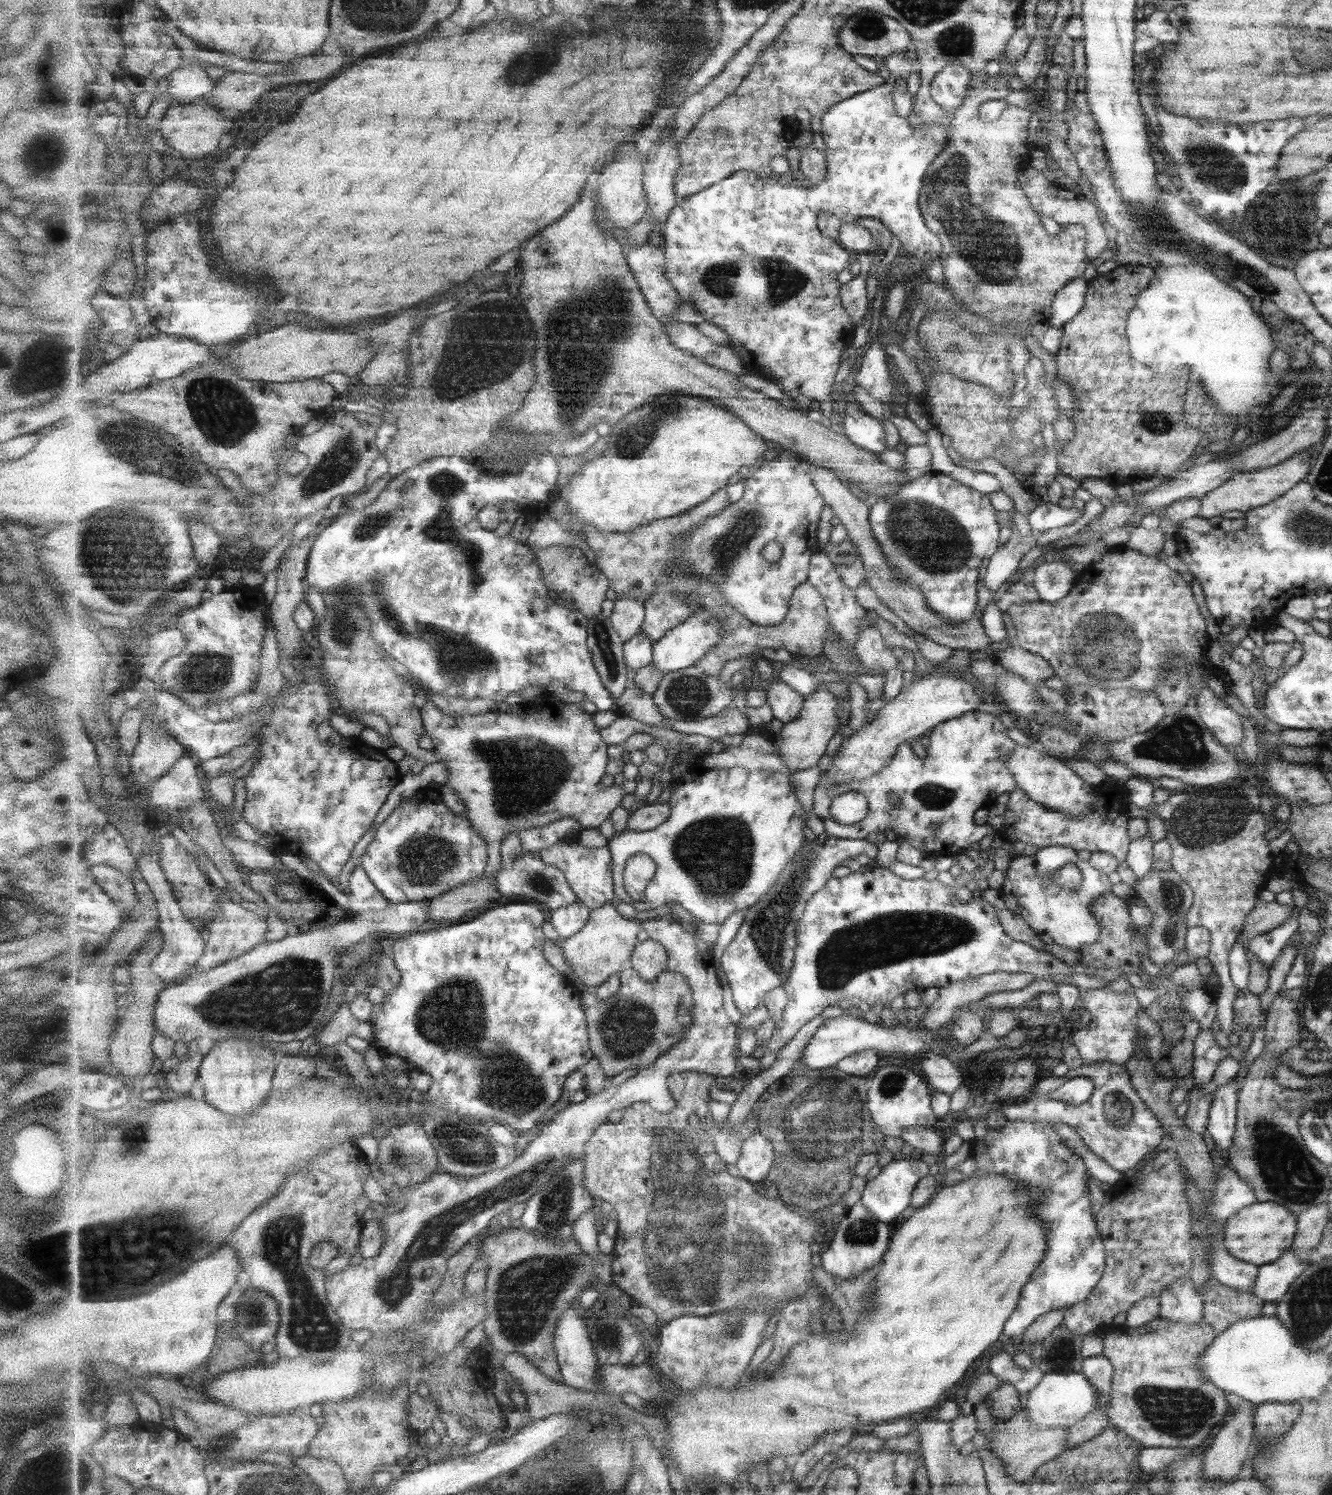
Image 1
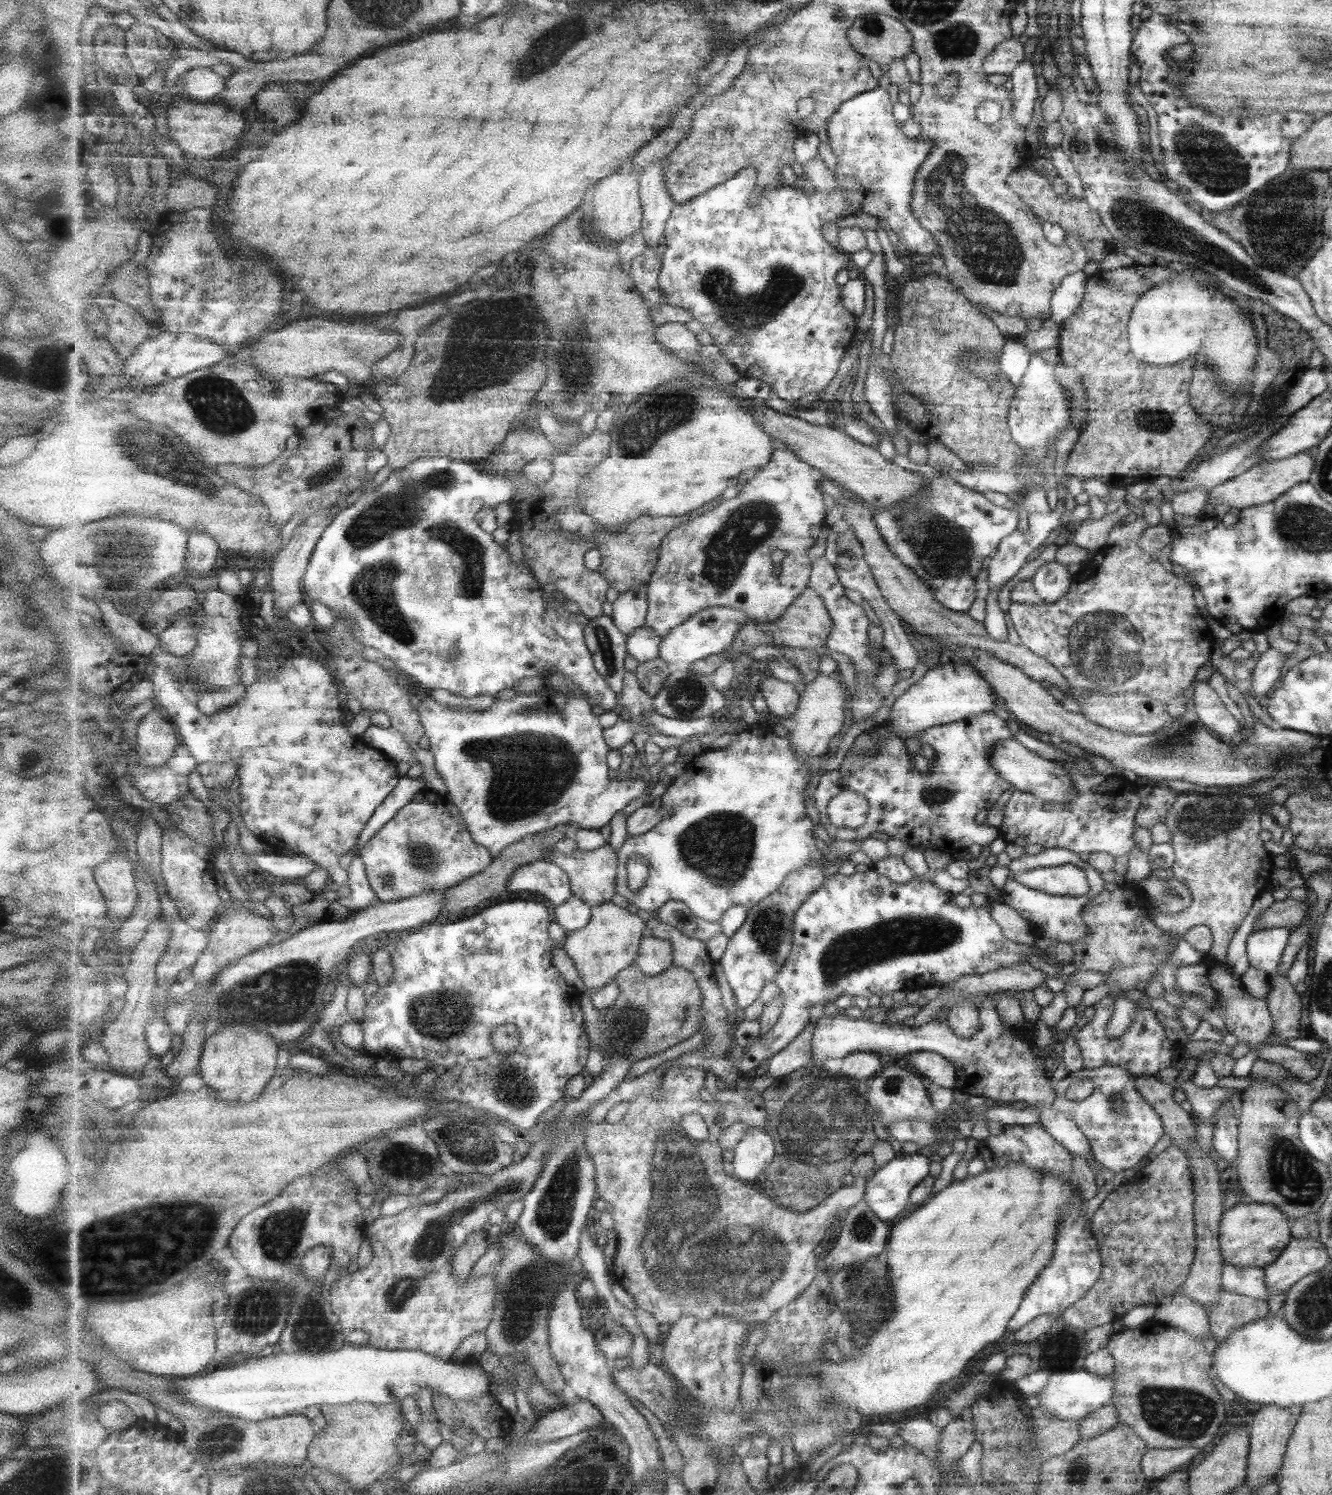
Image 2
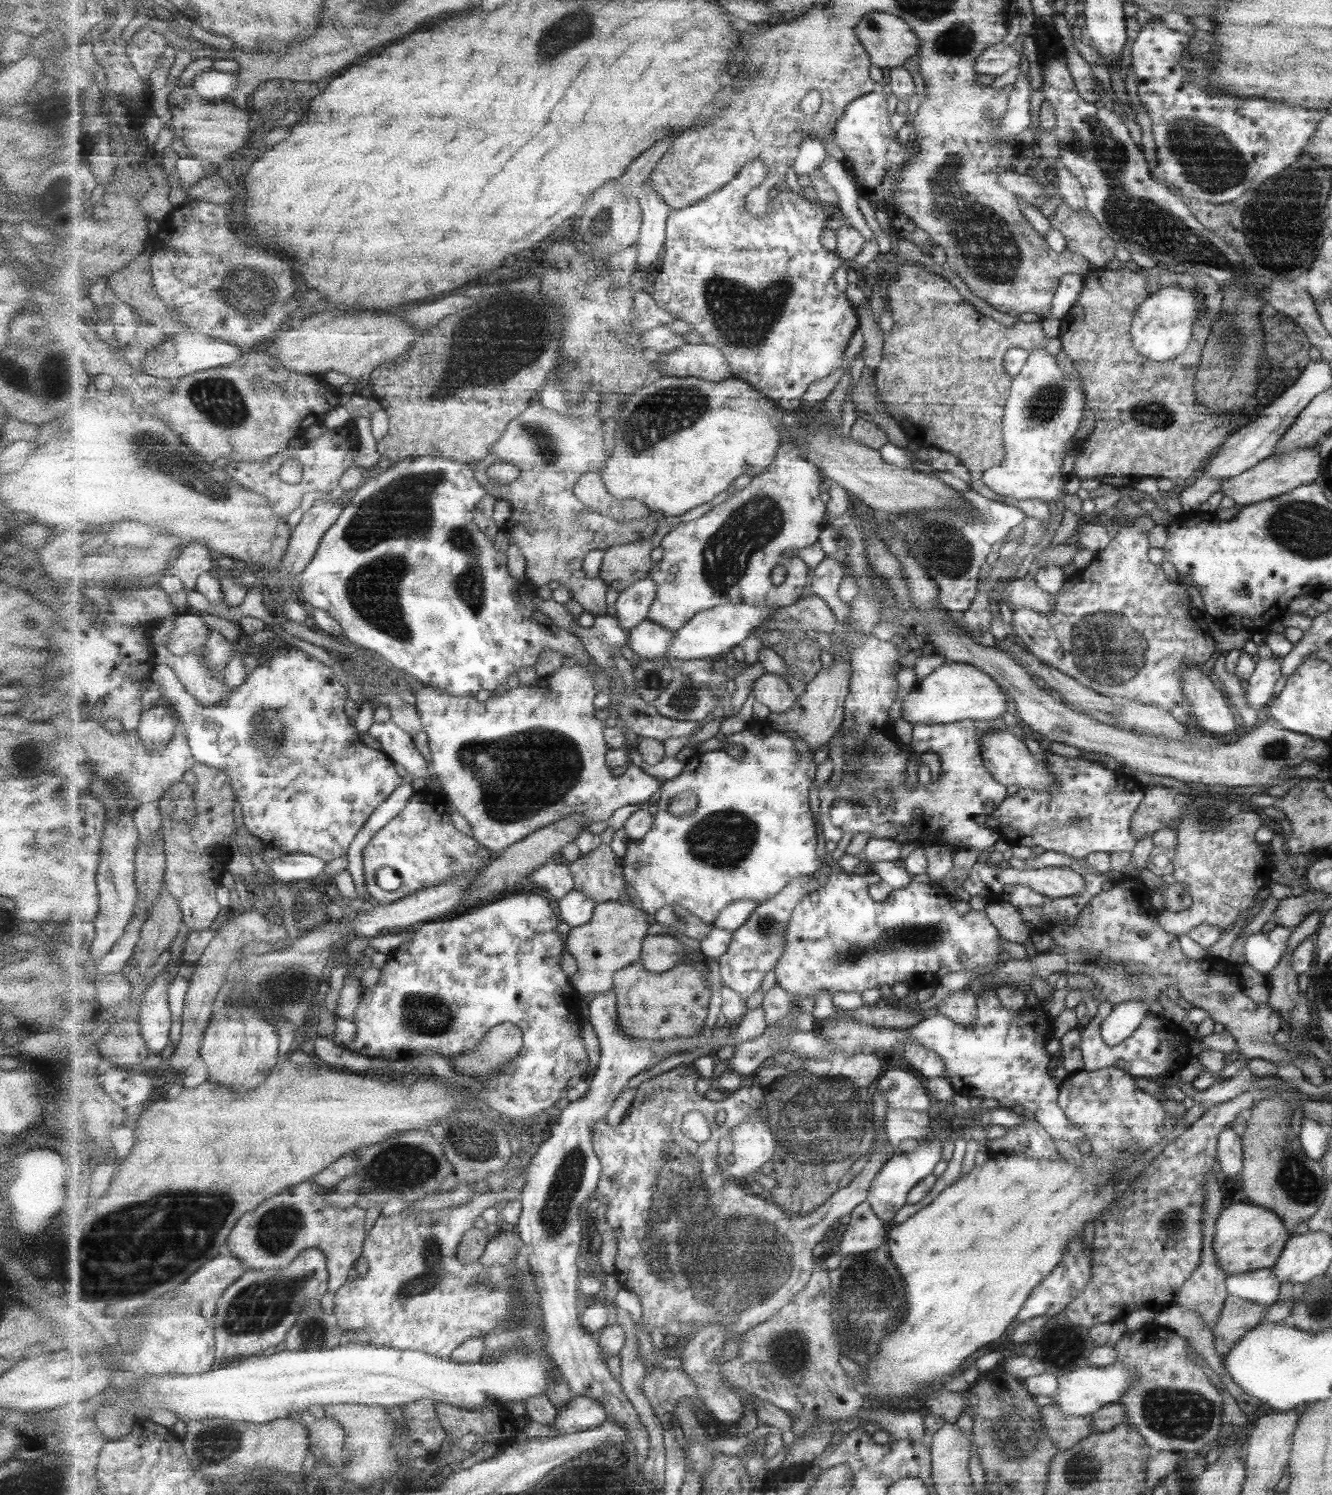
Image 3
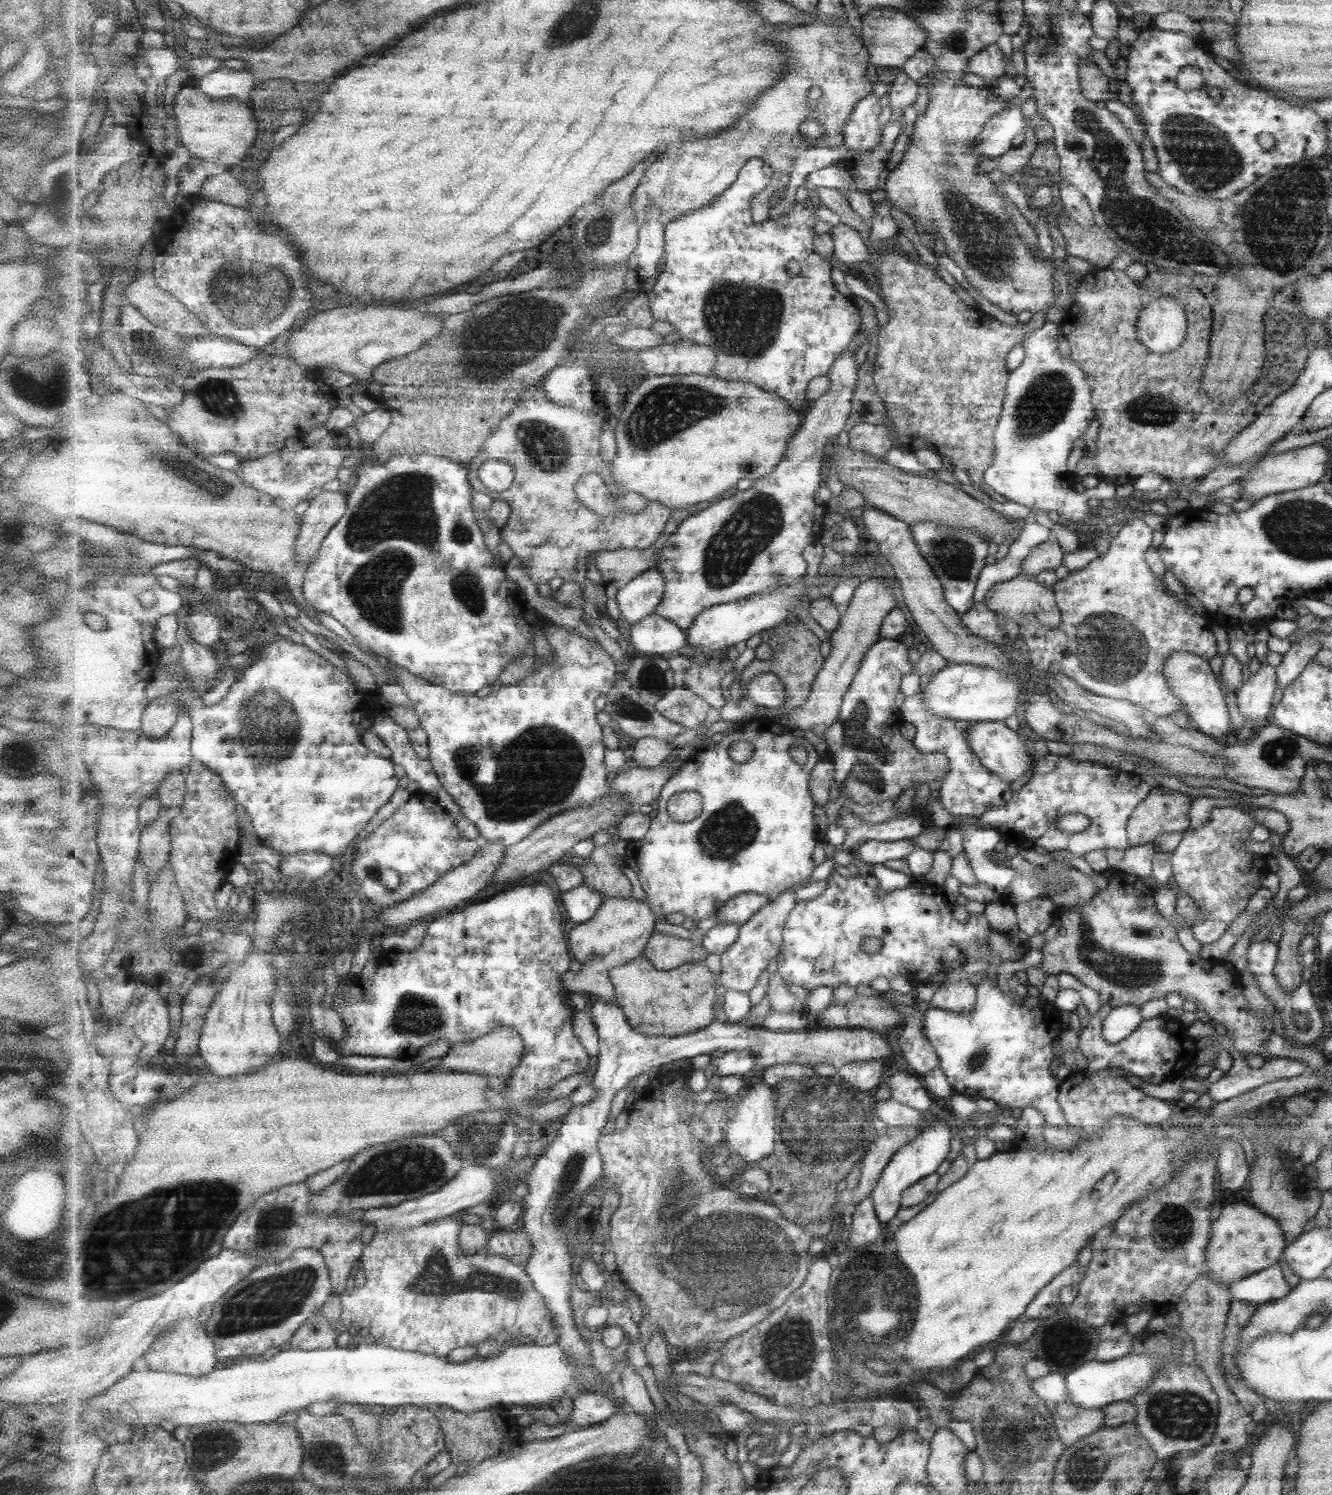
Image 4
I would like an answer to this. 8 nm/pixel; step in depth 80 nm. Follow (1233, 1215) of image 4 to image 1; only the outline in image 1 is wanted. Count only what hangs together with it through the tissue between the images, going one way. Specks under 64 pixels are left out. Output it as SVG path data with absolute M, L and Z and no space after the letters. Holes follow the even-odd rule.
M1257 1201L1241 1210L1237 1210L1231 1218L1227 1218L1223 1226L1223 1247L1237 1261L1242 1261L1255 1267L1274 1262L1290 1249L1295 1235L1295 1215L1289 1213L1283 1206L1270 1201Z

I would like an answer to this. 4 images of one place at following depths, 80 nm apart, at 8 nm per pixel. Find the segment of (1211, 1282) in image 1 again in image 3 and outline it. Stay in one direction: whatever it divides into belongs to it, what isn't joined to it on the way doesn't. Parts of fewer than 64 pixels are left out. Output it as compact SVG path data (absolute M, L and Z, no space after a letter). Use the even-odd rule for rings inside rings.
M1227 1295L1219 1318L1213 1325L1215 1352L1218 1355L1227 1354L1243 1334L1251 1331L1258 1324L1265 1311L1264 1306Z

